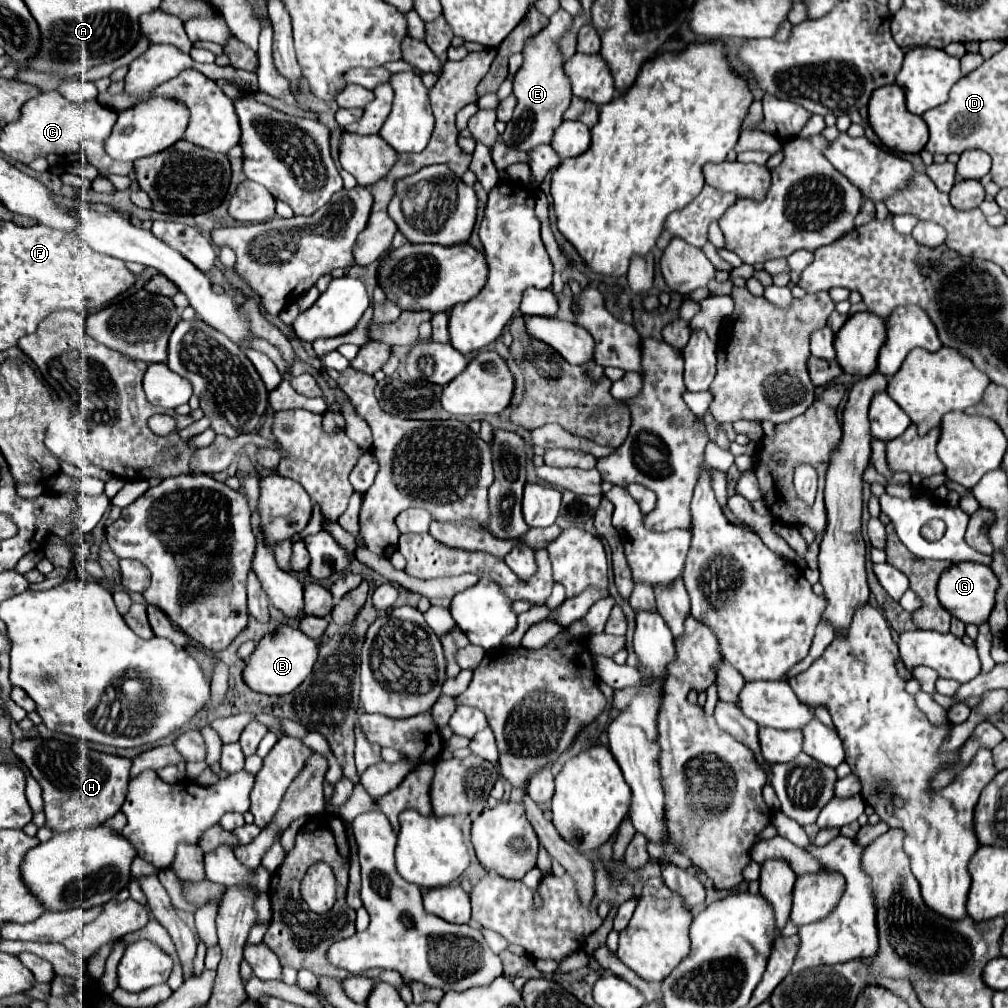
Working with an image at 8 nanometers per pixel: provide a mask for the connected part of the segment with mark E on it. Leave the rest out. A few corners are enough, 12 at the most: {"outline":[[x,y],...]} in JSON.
{"outline":[[561,8],[525,40],[517,106],[501,136],[529,152],[549,144],[573,94],[559,42]]}

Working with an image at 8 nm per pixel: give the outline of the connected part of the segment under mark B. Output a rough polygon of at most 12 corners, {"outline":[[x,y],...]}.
{"outline":[[297,626],[261,638],[243,680],[283,696],[309,676],[319,644]]}

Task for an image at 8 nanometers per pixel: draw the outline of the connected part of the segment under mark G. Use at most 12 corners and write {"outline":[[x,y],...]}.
{"outline":[[953,564],[941,574],[939,602],[981,626],[995,604],[989,566]]}

